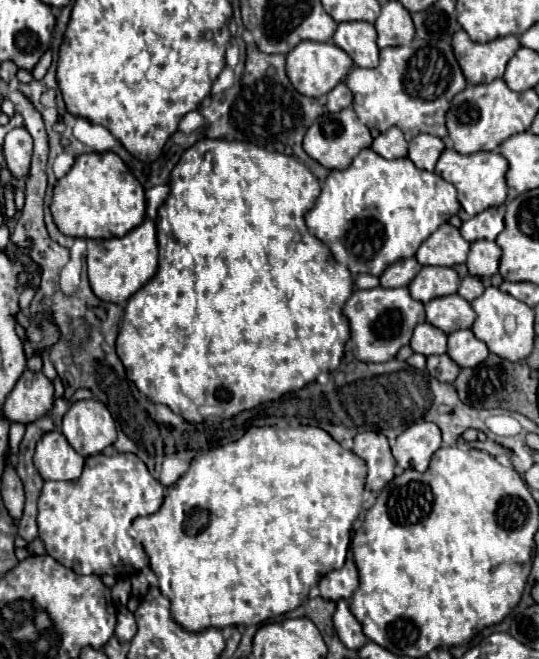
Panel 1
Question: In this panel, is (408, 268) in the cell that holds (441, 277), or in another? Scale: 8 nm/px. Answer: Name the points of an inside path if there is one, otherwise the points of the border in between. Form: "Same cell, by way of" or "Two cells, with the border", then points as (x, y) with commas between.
Two cells, with the border (408, 287), (410, 282), (413, 282), (416, 274), (422, 269), (422, 265)

